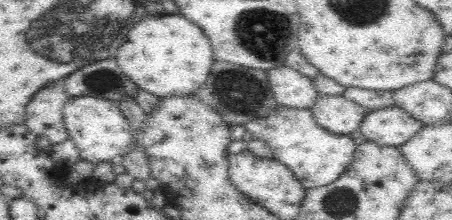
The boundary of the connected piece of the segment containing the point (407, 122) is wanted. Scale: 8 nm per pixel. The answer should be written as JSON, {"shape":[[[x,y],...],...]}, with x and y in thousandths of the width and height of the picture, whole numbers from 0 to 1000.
{"shape":[[[885,486],[812,505],[796,564],[796,605],[810,641],[847,664],[878,668],[909,636],[936,564]]]}

